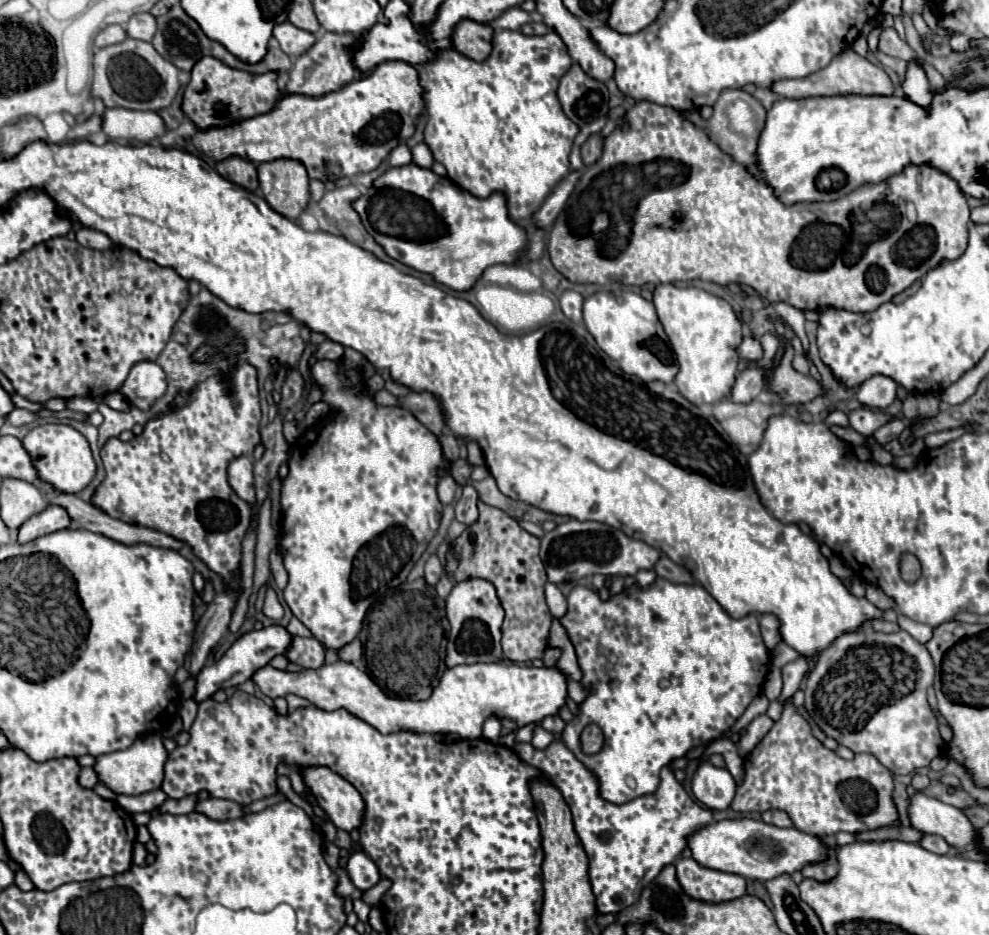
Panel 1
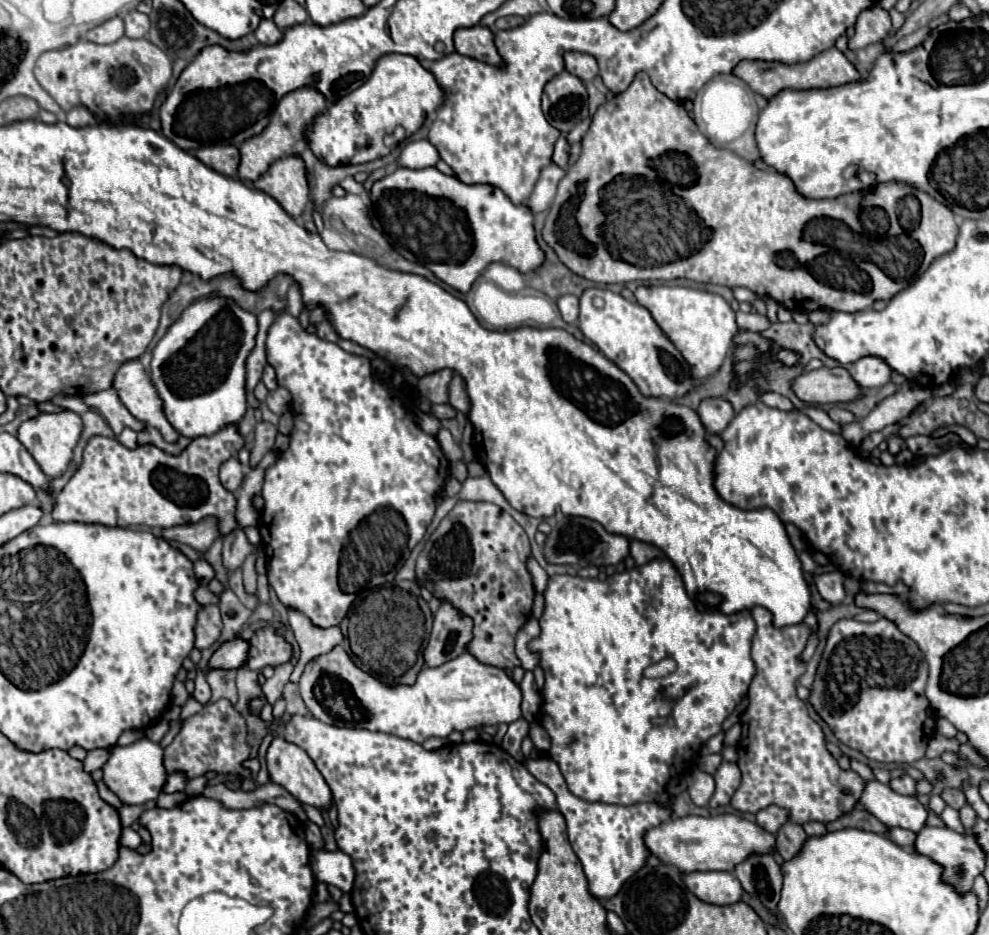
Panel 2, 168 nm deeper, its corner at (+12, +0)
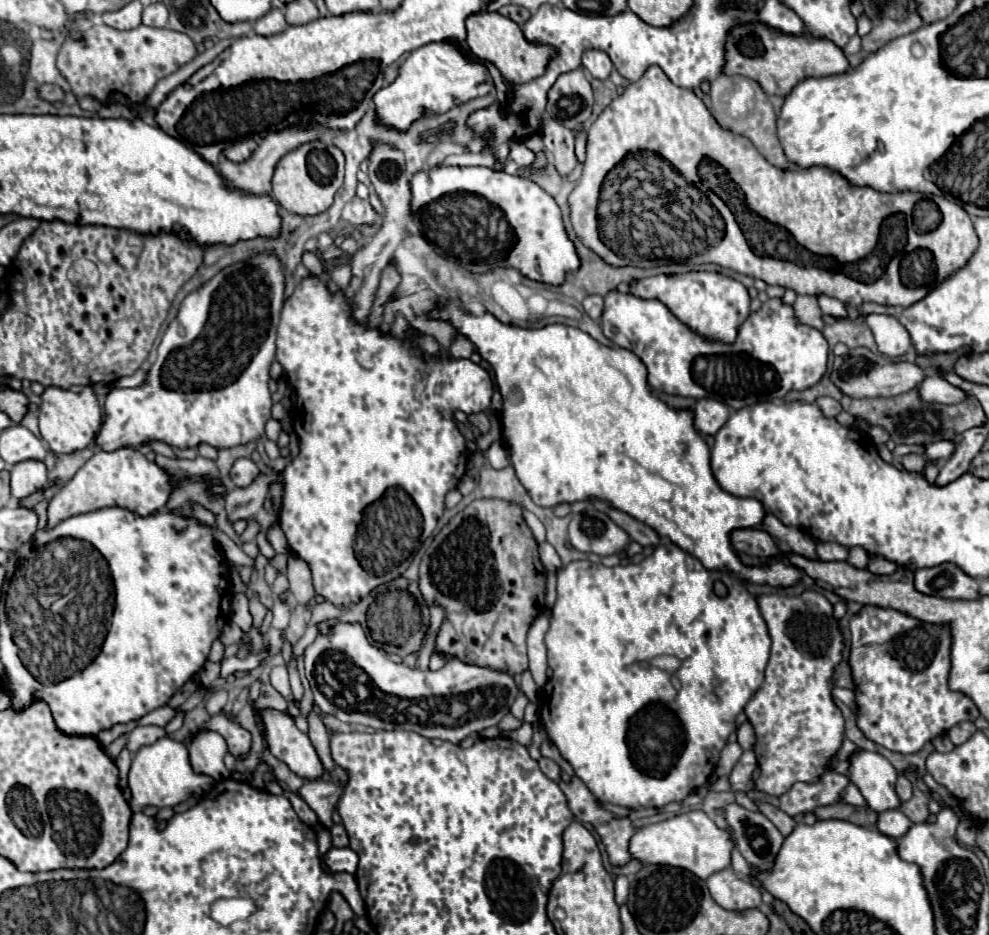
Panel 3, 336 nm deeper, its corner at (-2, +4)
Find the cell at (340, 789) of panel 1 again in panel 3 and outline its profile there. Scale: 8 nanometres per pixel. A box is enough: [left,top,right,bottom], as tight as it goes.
[257,708,323,778]

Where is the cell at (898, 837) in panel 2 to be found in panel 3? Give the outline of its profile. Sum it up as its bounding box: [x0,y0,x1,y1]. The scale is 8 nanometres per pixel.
[877,810,911,840]

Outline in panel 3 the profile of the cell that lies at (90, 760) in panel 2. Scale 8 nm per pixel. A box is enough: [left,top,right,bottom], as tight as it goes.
[127,726,163,754]

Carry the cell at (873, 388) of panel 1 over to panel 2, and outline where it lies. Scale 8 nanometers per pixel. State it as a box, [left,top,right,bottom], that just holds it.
[849,356,891,390]

